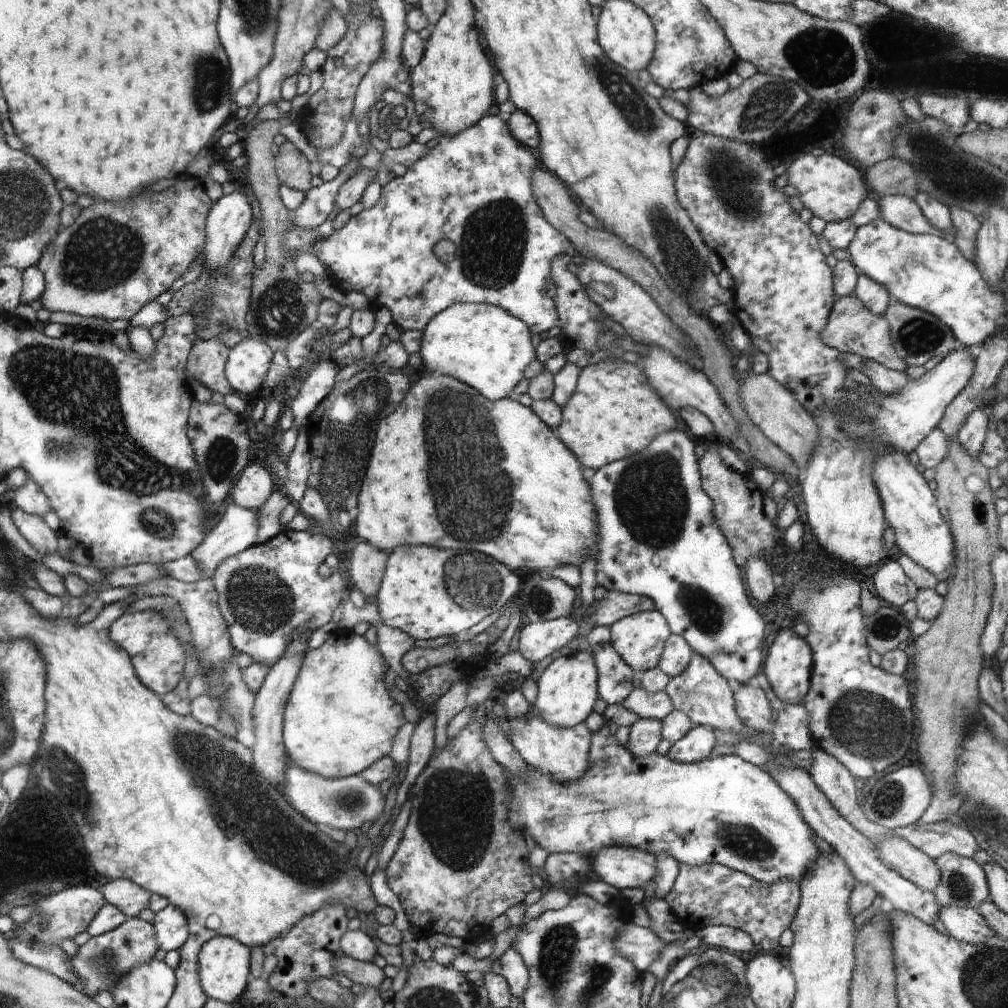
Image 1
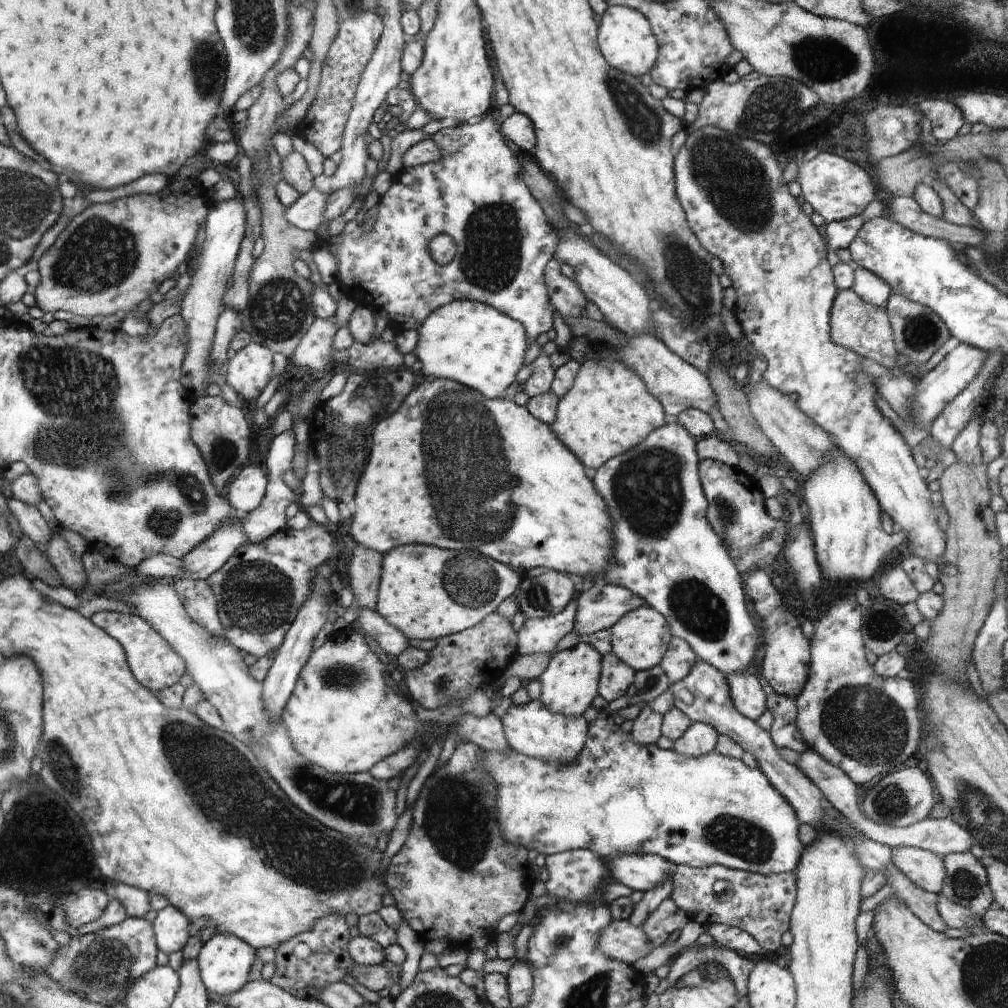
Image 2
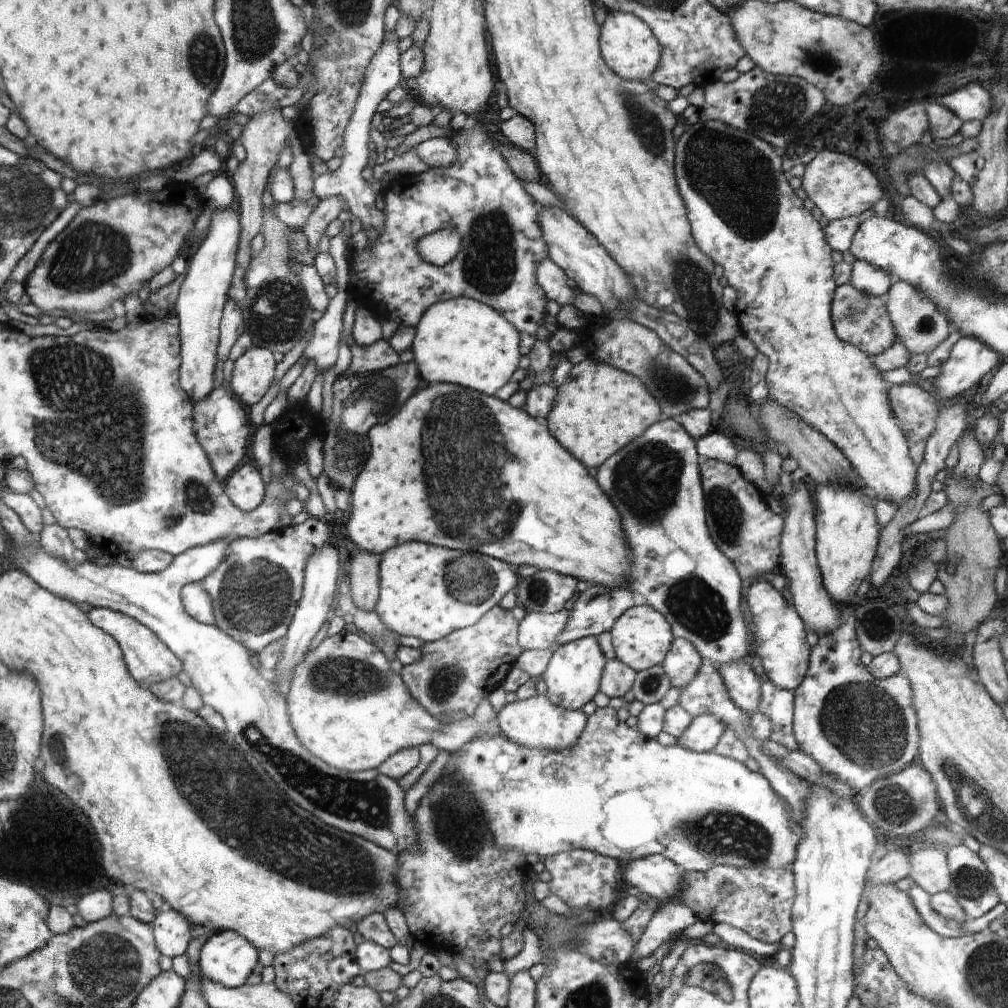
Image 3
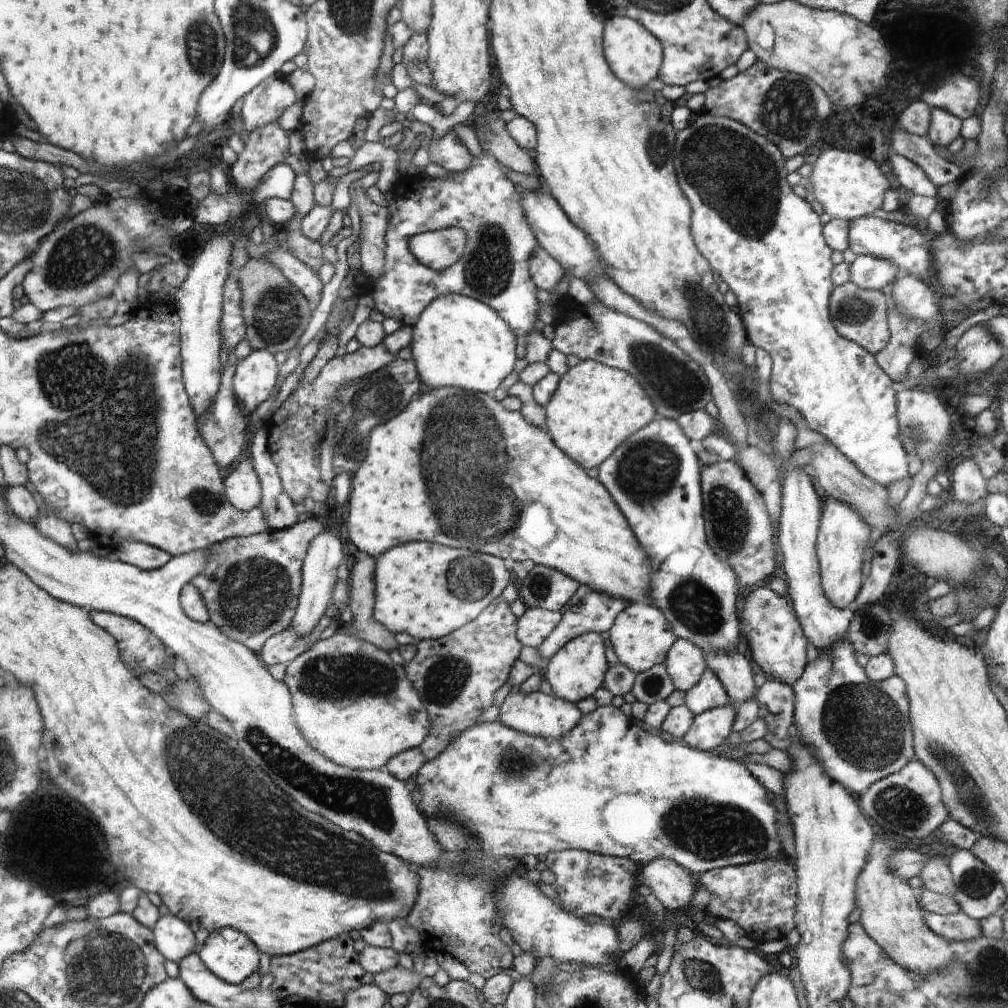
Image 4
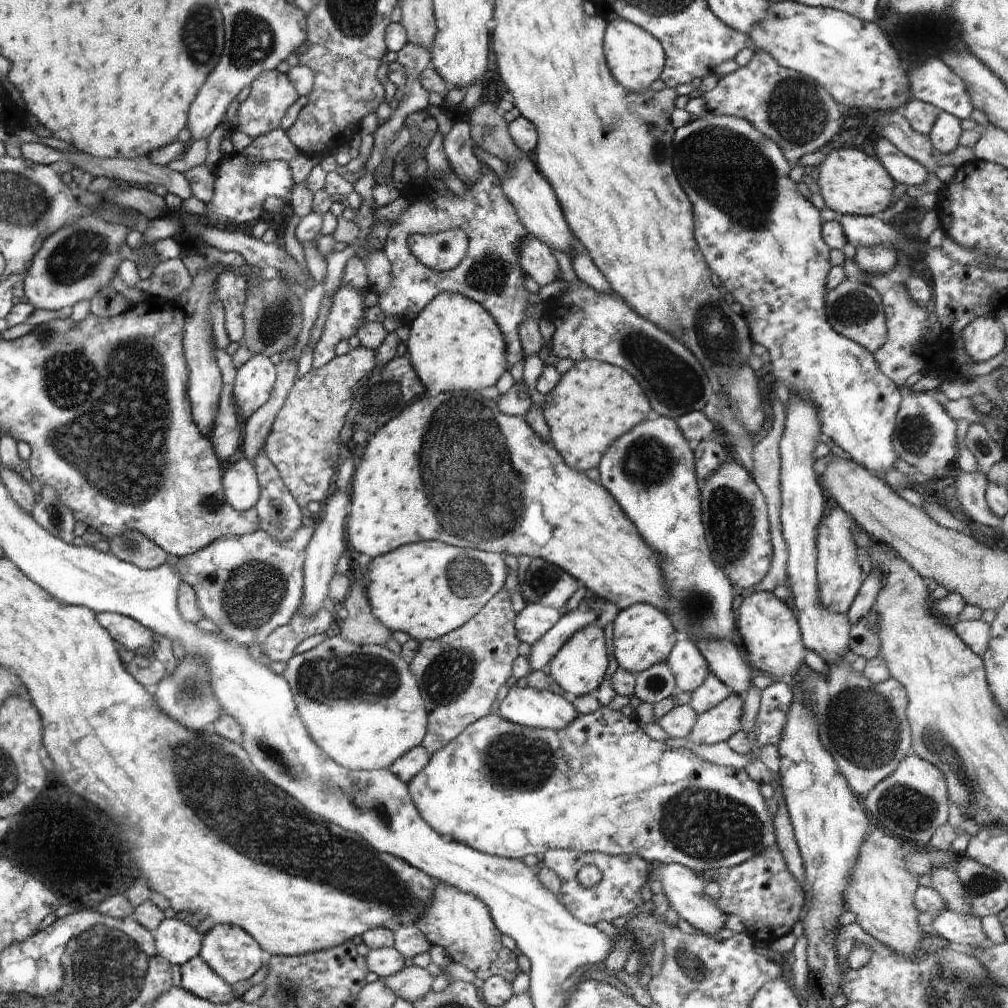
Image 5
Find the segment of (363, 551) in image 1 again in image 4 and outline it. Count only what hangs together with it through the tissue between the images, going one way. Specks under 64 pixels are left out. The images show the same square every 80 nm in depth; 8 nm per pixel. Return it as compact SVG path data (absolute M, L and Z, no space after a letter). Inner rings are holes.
M368 555L356 559L355 563L350 565L348 610L351 611L353 620L346 627L356 638L391 652L399 647L395 634L377 623L373 617L377 559Z

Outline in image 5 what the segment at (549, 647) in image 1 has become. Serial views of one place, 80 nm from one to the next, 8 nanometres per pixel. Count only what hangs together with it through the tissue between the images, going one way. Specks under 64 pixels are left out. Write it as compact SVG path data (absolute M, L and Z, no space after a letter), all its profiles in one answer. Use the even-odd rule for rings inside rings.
M526 603L515 618L515 629L520 643L532 646L560 620L557 608L540 603Z

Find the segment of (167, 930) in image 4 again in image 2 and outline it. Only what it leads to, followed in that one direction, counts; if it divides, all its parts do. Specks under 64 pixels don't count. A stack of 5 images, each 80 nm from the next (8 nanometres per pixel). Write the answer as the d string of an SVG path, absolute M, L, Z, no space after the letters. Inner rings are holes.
M168 905L157 912L153 921L157 946L168 955L185 948L190 938L190 922L177 907Z

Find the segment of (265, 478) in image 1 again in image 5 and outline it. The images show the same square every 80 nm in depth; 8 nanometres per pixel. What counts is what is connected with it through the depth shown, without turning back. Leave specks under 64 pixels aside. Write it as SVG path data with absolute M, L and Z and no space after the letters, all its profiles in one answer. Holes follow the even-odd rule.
M242 458L226 469L224 491L226 500L234 510L245 511L256 506L261 487L256 468L248 459Z

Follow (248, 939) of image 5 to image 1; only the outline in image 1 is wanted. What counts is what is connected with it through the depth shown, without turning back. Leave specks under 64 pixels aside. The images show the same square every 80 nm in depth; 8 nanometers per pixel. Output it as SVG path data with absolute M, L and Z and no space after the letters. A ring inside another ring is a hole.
M218 935L206 942L200 952L200 981L202 990L209 999L233 1003L245 992L248 983L250 947L238 939Z

